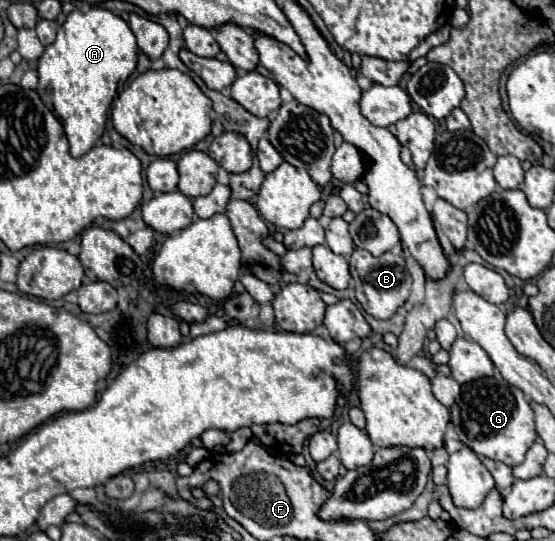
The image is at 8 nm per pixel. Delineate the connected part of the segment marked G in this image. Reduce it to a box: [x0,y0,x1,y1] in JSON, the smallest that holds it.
[450,376,536,466]

